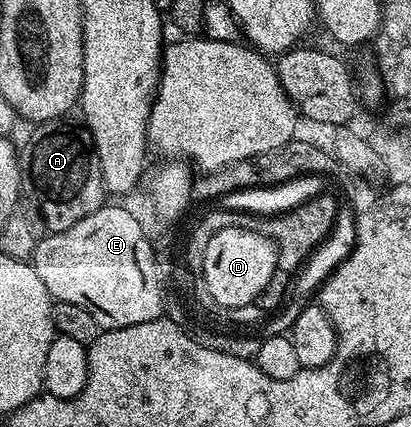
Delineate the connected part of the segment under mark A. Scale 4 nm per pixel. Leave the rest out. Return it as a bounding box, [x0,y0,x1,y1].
[19,118,107,232]

